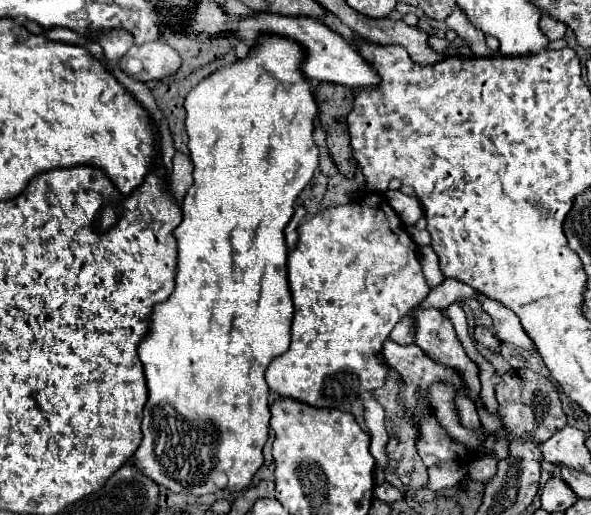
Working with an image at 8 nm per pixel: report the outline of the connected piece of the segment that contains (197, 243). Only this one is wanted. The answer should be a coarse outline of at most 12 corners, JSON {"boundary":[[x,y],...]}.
{"boundary":[[299,43],[185,97],[175,291],[131,465],[245,489],[317,169]]}

